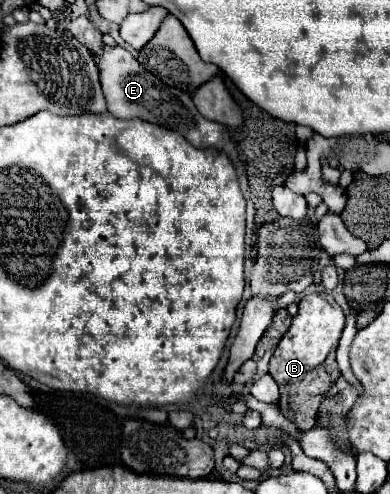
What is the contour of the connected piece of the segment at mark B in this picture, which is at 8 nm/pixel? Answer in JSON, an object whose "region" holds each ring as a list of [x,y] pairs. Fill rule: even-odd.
{"region":[[[328,292],[306,294],[298,302],[298,314],[270,358],[270,374],[280,386],[278,408],[286,420],[298,430],[310,430],[316,422],[322,396],[338,380],[340,370],[336,364],[336,348],[344,330],[344,312]]]}

